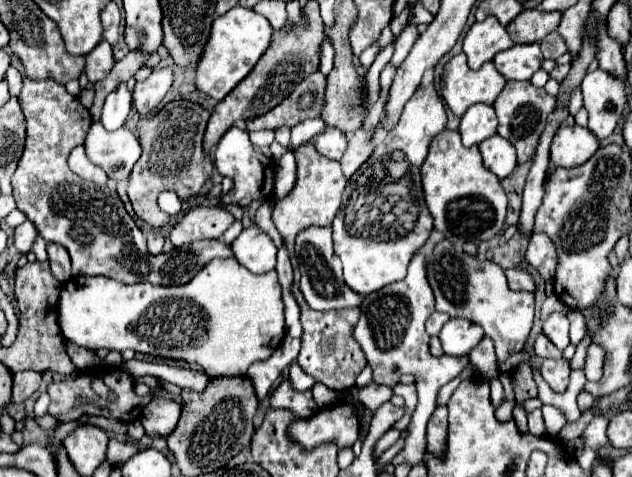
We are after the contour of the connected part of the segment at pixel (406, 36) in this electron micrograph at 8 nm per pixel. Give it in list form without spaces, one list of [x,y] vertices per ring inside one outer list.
[[[408,24],[408,26],[404,28],[404,32],[396,38],[396,42],[394,42],[394,56],[392,56],[392,60],[390,60],[390,64],[392,64],[394,68],[398,68],[398,66],[406,60],[406,56],[410,54],[414,42],[418,40],[418,36],[420,36],[420,34],[418,34],[416,26],[414,26],[414,24]]]

